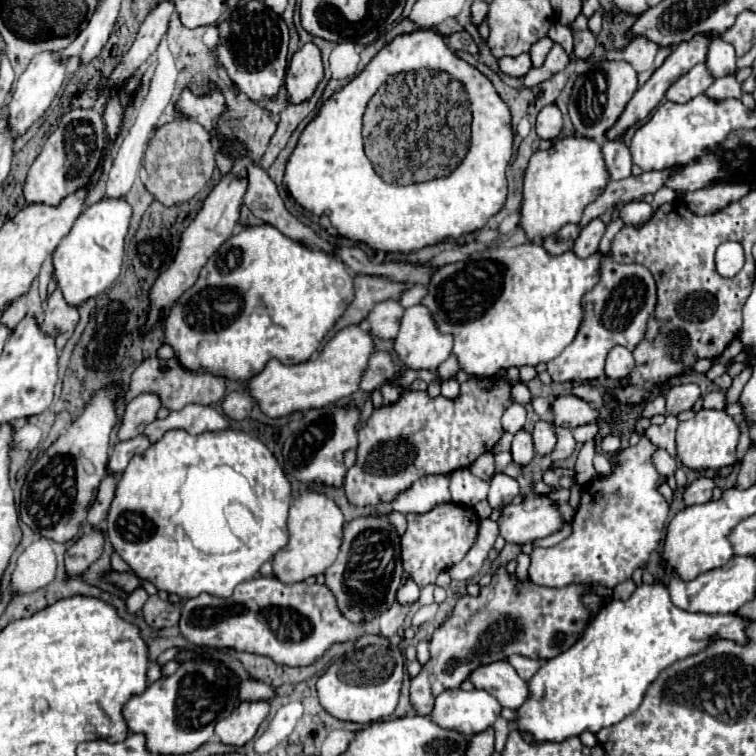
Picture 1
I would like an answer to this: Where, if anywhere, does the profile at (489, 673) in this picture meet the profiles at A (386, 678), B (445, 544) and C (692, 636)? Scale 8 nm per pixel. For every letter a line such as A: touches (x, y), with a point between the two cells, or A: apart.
A: apart
B: apart
C: touches (528, 696)

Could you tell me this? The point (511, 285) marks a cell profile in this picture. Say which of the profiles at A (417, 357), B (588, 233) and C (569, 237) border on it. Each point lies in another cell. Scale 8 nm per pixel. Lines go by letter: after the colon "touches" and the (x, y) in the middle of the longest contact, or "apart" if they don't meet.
A: touches (438, 326)
B: touches (582, 256)
C: touches (555, 254)

